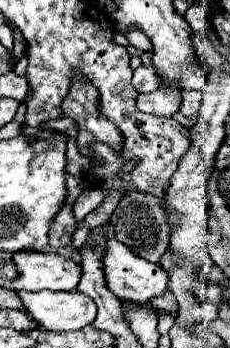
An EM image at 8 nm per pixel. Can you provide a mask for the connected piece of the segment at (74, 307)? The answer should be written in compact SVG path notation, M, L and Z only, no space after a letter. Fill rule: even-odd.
M18 292L26 314L44 330L80 330L96 318L96 304L82 292Z

